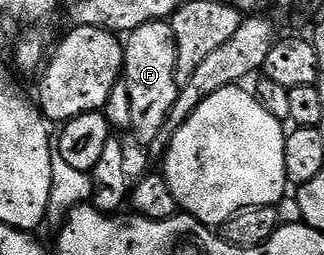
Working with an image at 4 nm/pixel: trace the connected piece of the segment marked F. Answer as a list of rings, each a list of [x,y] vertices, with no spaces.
[[[167,20],[151,21],[127,34],[124,41],[122,79],[126,83],[130,97],[130,137],[141,147],[151,147],[154,139],[158,139],[158,131],[162,131],[162,123],[166,123],[174,107],[174,99],[178,99],[181,87],[181,82],[176,79],[176,36]]]

